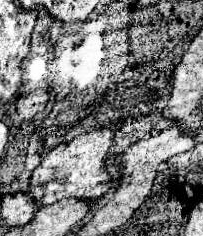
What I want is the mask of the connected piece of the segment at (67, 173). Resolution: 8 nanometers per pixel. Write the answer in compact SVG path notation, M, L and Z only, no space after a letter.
M95 129L83 135L77 135L71 143L57 145L47 153L47 157L41 161L39 167L35 167L31 179L29 179L29 195L39 207L47 207L51 203L57 203L65 197L79 197L85 201L91 201L99 197L99 191L107 191L111 185L109 173L105 171L105 159L107 151L113 143L113 131L111 129Z

